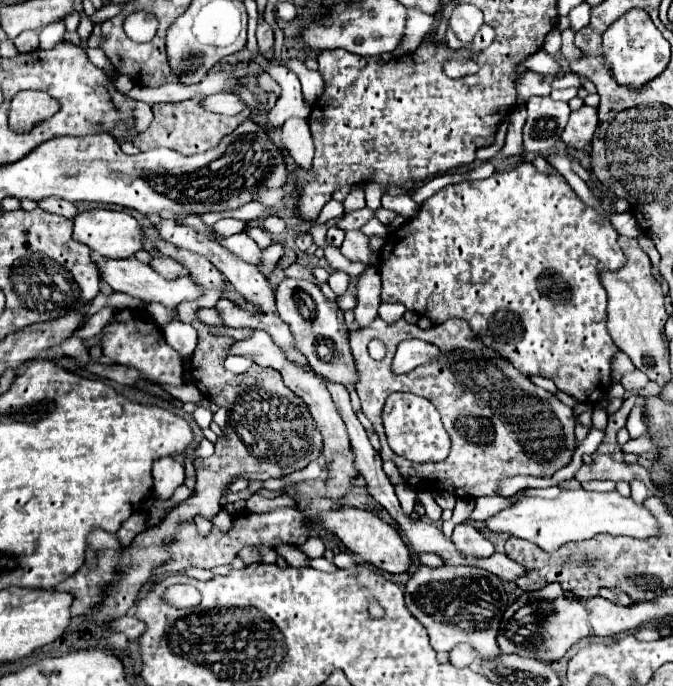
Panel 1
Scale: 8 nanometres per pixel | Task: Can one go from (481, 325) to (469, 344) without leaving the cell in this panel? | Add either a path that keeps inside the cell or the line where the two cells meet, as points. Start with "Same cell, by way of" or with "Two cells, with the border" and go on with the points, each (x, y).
Two cells, with the border (433, 325), (443, 324), (446, 320), (454, 318), (466, 320), (471, 326), (472, 332), (488, 348), (495, 350), (496, 354), (506, 358), (518, 370)

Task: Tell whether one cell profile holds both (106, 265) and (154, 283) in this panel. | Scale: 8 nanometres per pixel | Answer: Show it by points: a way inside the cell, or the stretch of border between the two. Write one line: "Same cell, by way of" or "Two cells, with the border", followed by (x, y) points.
Same cell, by way of (131, 279)

